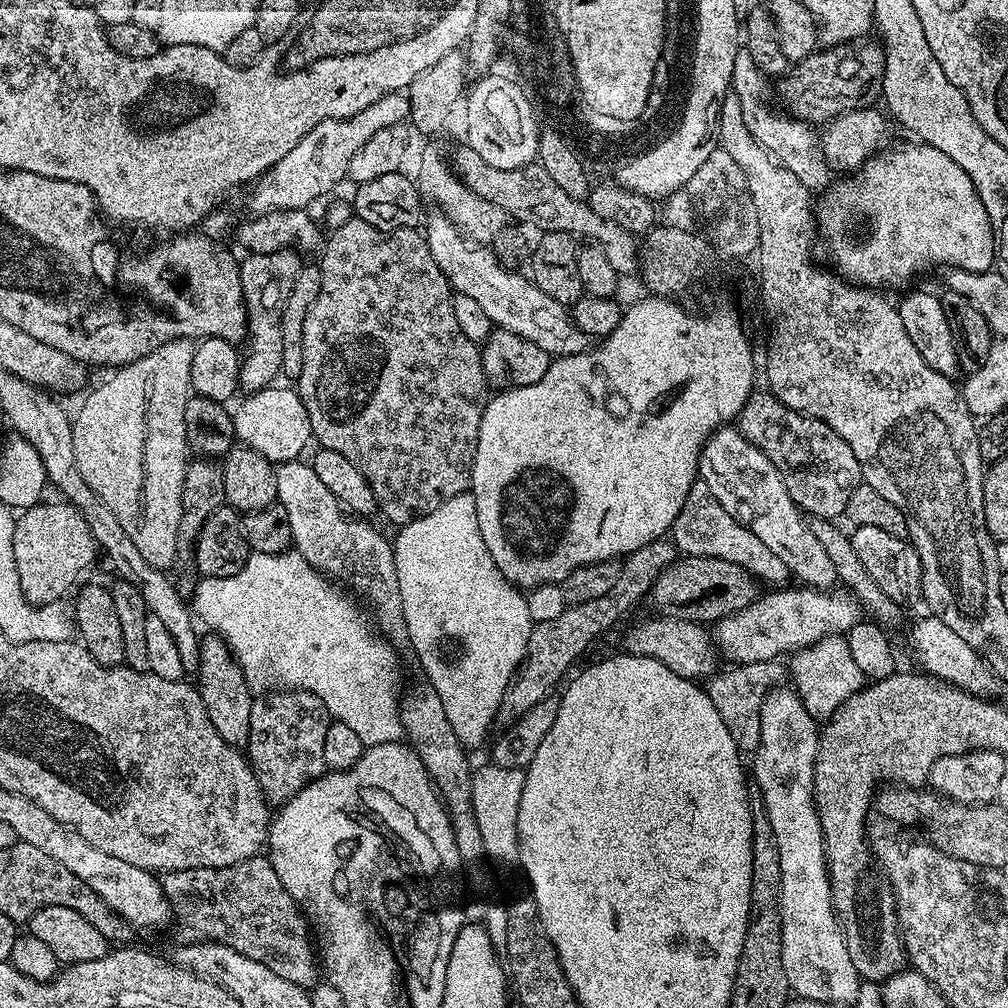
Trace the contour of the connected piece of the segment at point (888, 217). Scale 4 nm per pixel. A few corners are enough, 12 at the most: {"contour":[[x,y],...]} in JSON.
{"contour":[[923,142],[877,151],[814,220],[857,285],[986,272],[974,182]]}

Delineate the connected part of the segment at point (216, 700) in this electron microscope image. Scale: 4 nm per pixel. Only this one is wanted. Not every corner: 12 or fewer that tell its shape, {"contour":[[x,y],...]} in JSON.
{"contour":[[221,636],[201,639],[200,697],[233,748],[250,734],[254,693]]}

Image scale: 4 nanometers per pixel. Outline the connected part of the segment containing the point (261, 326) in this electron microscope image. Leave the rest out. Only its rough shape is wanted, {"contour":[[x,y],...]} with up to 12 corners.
{"contour":[[295,251],[239,261],[252,349],[244,394],[281,375],[282,310],[302,267]]}

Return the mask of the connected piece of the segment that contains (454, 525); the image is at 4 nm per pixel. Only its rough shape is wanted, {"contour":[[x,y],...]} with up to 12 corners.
{"contour":[[463,492],[394,536],[402,614],[465,749],[534,627]]}

